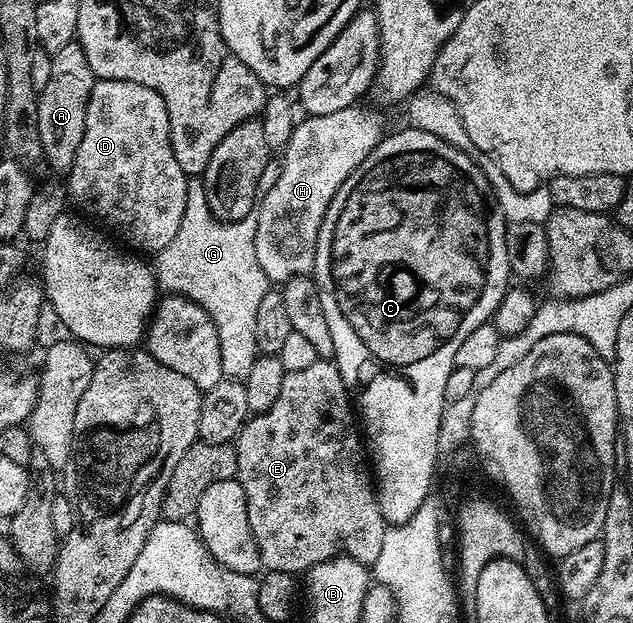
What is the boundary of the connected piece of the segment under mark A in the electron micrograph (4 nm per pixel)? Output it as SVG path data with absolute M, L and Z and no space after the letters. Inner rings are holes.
M79 42L62 46L62 50L51 53L48 77L43 77L38 92L38 138L42 142L44 164L60 174L66 174L74 166L78 146L82 146L82 130L86 130L86 106L90 90L97 78L86 62L86 54Z

